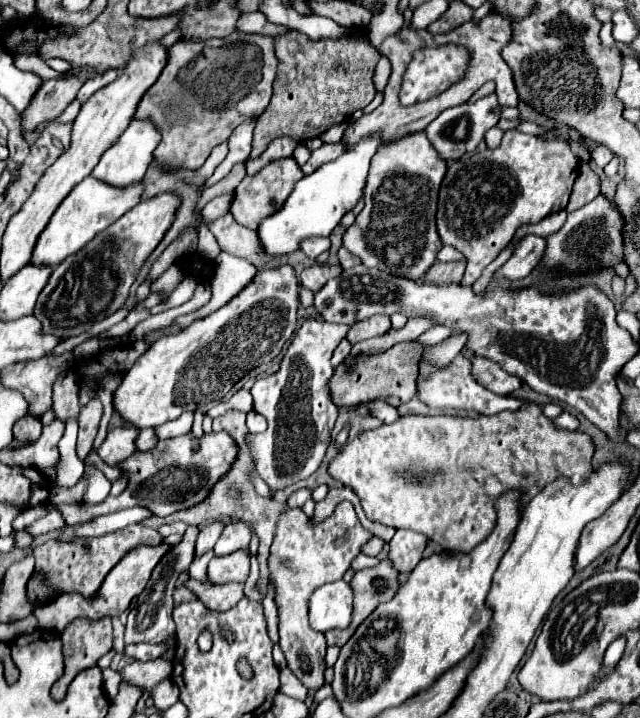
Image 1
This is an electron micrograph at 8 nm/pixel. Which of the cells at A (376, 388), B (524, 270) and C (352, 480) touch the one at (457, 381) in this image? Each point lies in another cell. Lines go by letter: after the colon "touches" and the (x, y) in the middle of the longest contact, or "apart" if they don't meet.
A: touches (416, 386)
B: apart
C: touches (507, 410)

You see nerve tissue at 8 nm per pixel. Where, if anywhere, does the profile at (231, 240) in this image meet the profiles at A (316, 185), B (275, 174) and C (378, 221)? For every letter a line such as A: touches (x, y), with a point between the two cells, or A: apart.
A: touches (262, 246)
B: touches (240, 224)
C: apart

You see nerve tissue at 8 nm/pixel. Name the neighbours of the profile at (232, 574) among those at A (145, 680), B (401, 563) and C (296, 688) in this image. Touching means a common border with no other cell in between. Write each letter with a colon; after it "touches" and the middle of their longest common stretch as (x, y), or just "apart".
A: apart
B: apart
C: apart

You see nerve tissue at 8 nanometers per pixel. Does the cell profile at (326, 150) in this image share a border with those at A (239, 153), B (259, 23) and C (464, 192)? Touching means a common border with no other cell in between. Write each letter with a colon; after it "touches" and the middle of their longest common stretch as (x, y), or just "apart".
A: apart
B: apart
C: apart

